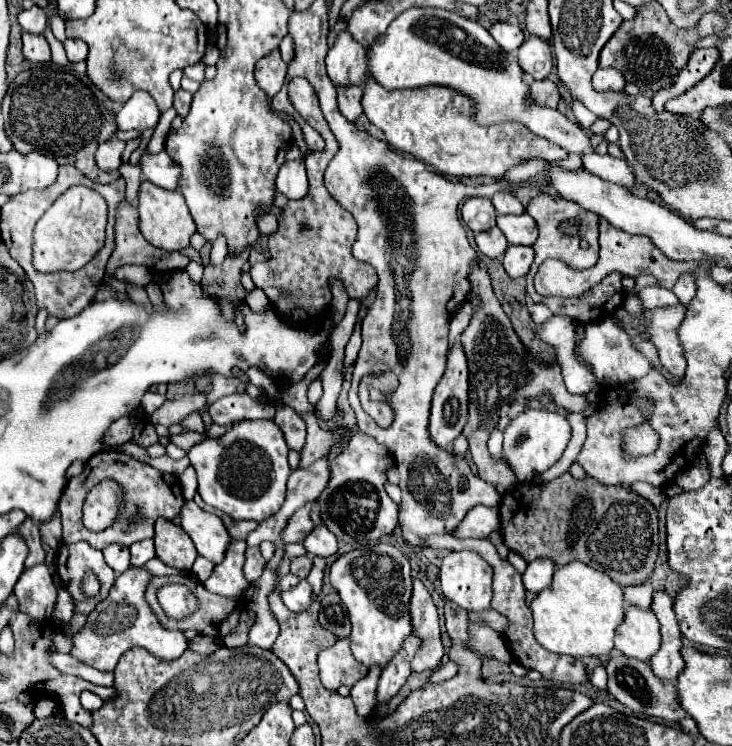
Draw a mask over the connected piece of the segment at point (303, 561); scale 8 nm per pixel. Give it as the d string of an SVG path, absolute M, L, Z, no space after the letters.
M307 556L295 558L295 560L291 562L291 574L295 574L295 576L301 578L301 580L309 574L309 570L311 570L311 560L309 560Z

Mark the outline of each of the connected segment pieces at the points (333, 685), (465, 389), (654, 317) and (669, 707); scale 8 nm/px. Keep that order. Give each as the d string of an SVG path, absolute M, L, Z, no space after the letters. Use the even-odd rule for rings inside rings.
M343 638L319 654L319 676L321 682L331 690L337 690L339 684L353 686L357 680L367 676L365 666L355 662L355 656L351 654L349 646L349 638Z
M455 342L449 348L447 354L447 370L443 378L439 380L435 394L433 394L433 404L431 404L431 424L429 432L433 436L433 442L441 448L449 448L451 442L461 434L465 422L467 422L467 404L469 404L469 368L467 368L467 356L463 350L461 342Z
M681 304L653 308L653 310L645 312L645 317L649 322L647 328L649 340L657 348L663 368L675 378L681 378L685 374L685 366L687 366L687 362L683 358L683 348L677 340L677 328L679 328L681 320L685 318L685 314L685 306Z
M617 654L615 658L611 658L607 662L607 676L609 676L607 690L621 704L625 704L627 708L631 708L631 710L635 710L639 714L661 718L661 720L671 722L671 724L677 724L681 718L687 716L683 712L683 708L679 708L679 702L677 702L677 696L675 696L675 684L671 684L671 682L665 684L663 680L659 680L653 674L653 670L651 670L651 666L647 662L625 656L625 654Z

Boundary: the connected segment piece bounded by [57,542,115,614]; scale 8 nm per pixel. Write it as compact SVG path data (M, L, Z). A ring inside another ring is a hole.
M87 542L61 544L57 554L57 572L61 580L65 580L65 588L73 594L77 602L75 614L89 614L95 608L95 604L107 596L109 588L115 582L115 572L105 564L103 554L91 548ZM87 570L91 570L101 584L101 590L95 596L87 596L81 588Z

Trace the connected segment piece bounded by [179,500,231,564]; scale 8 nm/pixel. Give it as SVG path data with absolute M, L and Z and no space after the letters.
M193 500L183 504L179 516L181 528L189 534L197 552L213 564L219 564L225 556L227 544L231 542L231 536L227 534L221 518L201 510Z

